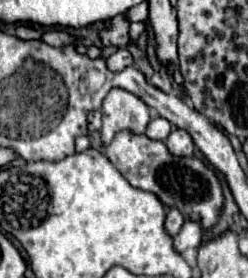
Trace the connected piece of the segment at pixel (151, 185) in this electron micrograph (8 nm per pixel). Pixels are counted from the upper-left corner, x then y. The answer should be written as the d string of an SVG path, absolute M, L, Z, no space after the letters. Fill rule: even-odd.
M122 130L114 136L114 140L106 146L104 156L120 170L120 174L134 186L158 196L158 200L168 208L182 210L186 220L200 222L204 230L212 228L222 212L224 206L224 192L222 182L212 166L204 160L190 156L178 158L168 152L164 142L150 140L146 134L134 134L130 130ZM140 166L148 166L148 174L140 174Z

